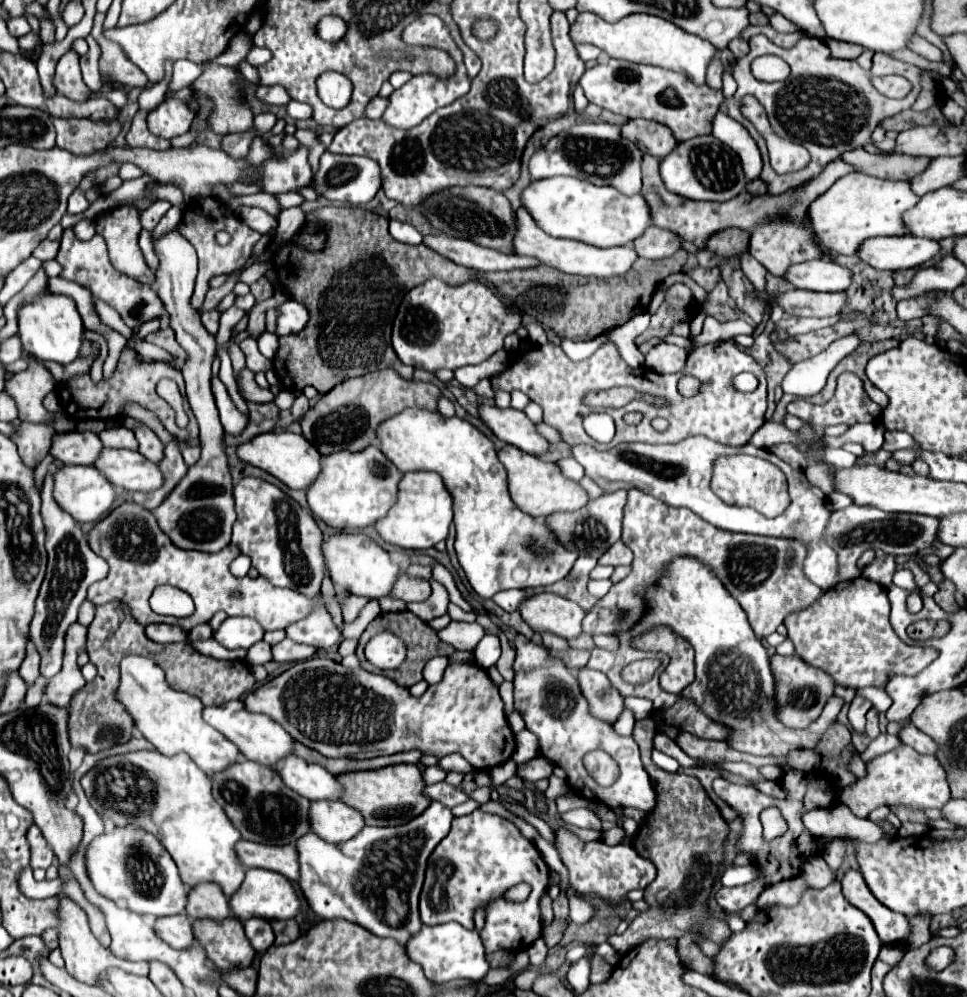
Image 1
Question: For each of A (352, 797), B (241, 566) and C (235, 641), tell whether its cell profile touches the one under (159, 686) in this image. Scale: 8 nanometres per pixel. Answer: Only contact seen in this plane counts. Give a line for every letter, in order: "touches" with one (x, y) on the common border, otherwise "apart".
A: apart
B: apart
C: apart

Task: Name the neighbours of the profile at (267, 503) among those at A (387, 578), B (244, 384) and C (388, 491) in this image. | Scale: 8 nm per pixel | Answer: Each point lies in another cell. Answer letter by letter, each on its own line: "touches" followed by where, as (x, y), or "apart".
A: touches (321, 553)
B: apart
C: touches (313, 516)

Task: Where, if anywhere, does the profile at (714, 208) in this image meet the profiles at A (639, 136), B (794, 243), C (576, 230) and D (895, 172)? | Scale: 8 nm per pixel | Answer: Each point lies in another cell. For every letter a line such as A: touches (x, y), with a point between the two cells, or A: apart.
A: touches (651, 154)
B: touches (782, 218)
C: touches (648, 206)
D: touches (849, 163)

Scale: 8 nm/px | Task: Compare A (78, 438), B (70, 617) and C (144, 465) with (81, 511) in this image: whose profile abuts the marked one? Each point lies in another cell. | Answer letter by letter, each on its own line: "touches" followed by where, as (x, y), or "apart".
A: touches (75, 464)
B: touches (57, 503)
C: touches (106, 478)

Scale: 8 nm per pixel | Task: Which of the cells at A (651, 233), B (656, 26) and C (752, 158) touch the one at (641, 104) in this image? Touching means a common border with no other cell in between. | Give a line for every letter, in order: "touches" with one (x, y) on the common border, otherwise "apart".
A: apart
B: touches (660, 66)
C: touches (713, 122)

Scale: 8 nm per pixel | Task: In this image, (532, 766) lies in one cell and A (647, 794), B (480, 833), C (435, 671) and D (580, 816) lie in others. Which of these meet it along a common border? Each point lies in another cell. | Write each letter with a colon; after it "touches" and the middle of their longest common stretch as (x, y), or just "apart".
A: touches (547, 758)
B: apart
C: apart
D: apart

